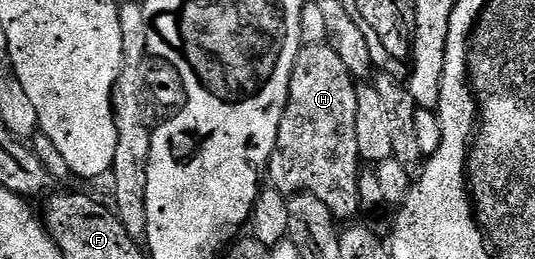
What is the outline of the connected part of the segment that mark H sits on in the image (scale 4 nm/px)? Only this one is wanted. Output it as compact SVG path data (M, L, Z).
M328 43L302 44L293 64L289 98L267 166L267 181L272 188L286 195L315 195L341 223L356 218L361 208L359 179L363 162L355 139L356 94L355 79Z

